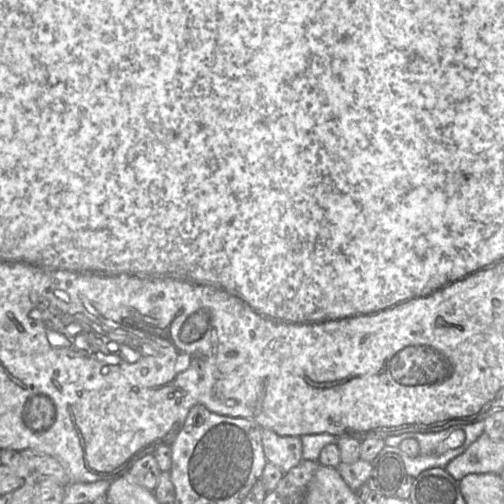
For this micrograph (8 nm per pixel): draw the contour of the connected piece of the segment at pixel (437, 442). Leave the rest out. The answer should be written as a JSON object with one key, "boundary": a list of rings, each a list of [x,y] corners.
{"boundary":[[[476,421],[455,425],[437,432],[408,432],[388,436],[385,438],[385,442],[388,446],[397,447],[404,438],[412,438],[417,441],[421,449],[421,456],[411,456],[400,450],[408,474],[416,477],[426,469],[445,468],[452,459],[464,453],[468,446],[483,433],[483,421]]]}

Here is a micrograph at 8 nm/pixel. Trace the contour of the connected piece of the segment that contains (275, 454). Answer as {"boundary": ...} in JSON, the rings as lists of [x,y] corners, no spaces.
{"boundary":[[[261,428],[262,445],[267,460],[284,472],[297,466],[304,459],[300,437],[279,435],[267,428]]]}

